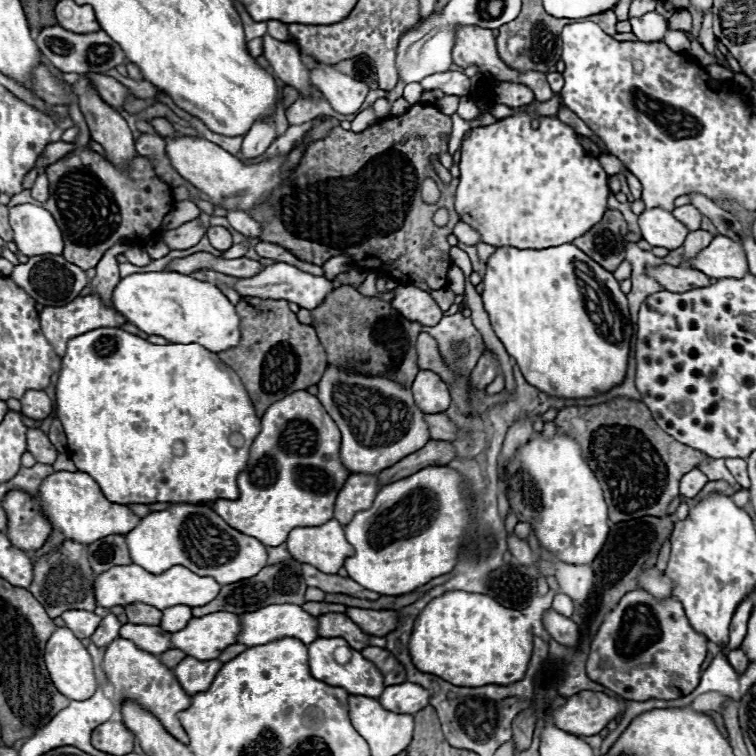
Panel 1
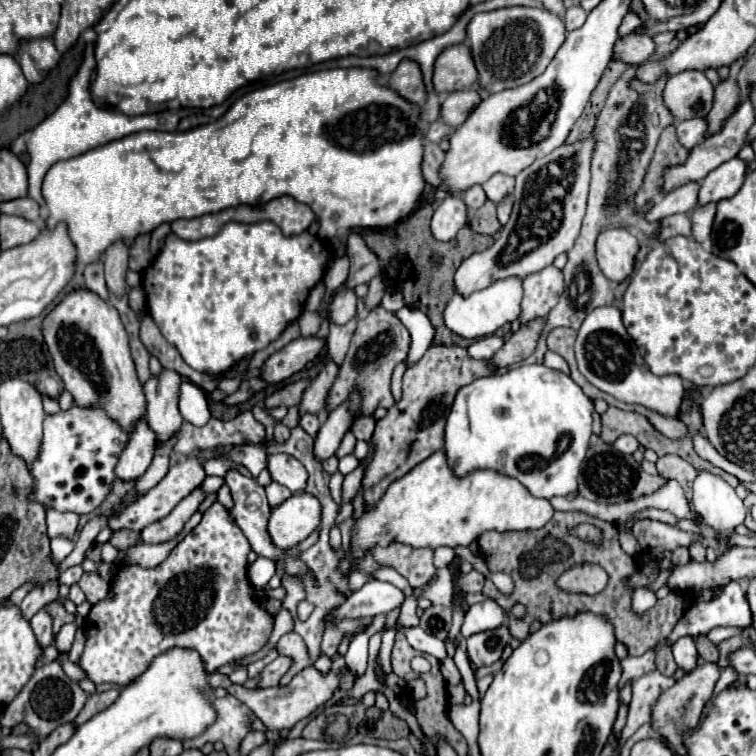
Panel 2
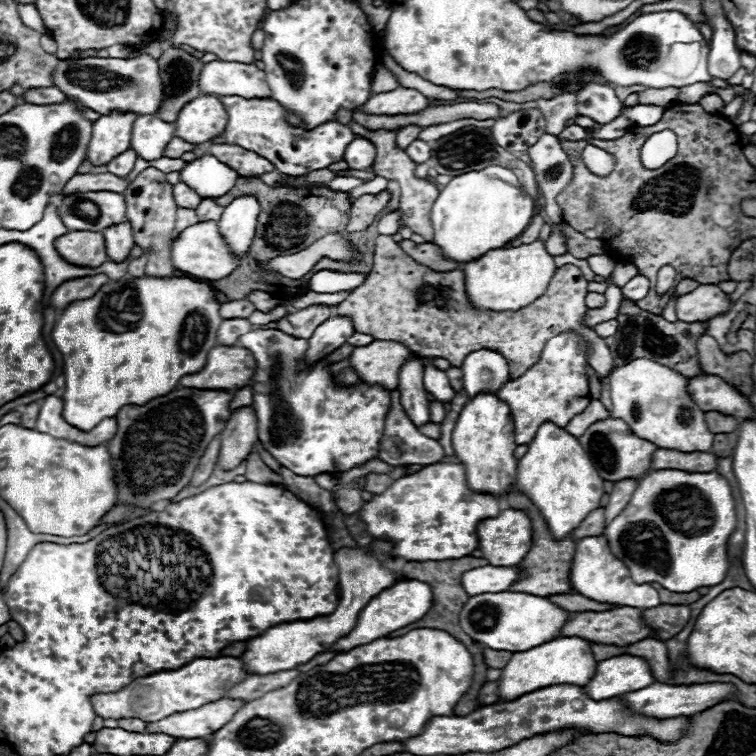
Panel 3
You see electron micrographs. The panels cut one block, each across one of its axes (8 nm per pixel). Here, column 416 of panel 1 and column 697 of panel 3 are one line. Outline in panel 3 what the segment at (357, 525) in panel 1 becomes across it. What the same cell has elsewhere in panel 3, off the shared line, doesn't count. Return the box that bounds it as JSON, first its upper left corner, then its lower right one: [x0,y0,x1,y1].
[606,470,736,592]

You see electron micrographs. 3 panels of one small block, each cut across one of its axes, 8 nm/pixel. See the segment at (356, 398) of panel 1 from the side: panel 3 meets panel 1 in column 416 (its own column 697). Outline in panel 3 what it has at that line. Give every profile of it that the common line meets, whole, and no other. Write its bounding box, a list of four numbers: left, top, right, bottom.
[610,360,714,452]

